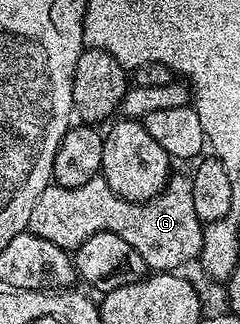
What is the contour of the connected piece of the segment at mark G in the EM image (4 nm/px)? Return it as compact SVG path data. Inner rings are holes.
M102 174L95 176L85 186L66 188L52 183L45 190L41 190L41 198L33 205L33 214L29 214L27 231L37 234L37 238L45 238L45 242L53 242L57 246L74 250L85 242L85 238L93 238L98 232L117 234L117 238L125 238L141 258L145 258L148 269L152 273L175 272L182 264L198 261L202 250L204 223L197 218L197 209L193 207L193 182L190 175L172 175L166 186L152 200L137 201L121 198L111 189L109 182Z

